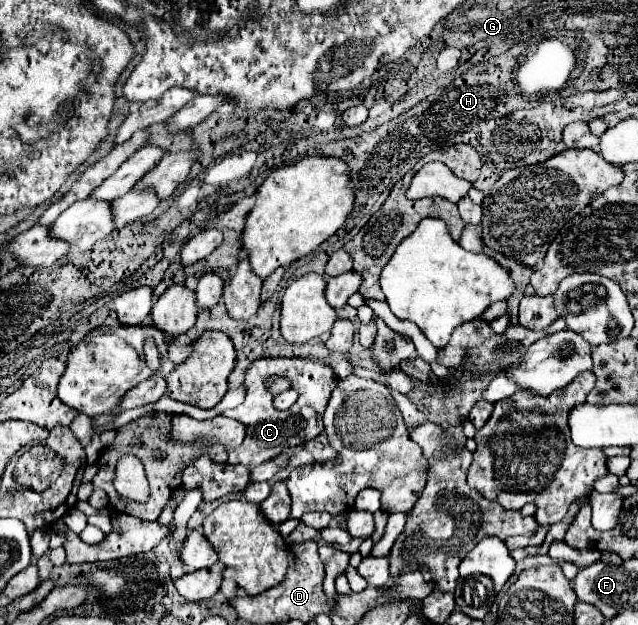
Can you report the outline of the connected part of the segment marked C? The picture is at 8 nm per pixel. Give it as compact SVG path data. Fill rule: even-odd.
M260 358L254 360L248 368L248 376L244 380L246 386L246 400L244 404L226 410L224 414L236 420L244 420L248 424L246 440L242 446L228 452L230 464L246 464L246 466L258 466L266 460L272 460L280 456L288 448L296 448L312 438L316 438L322 430L322 414L326 410L326 402L330 400L330 394L334 386L338 384L338 378L330 366L324 366L320 362L312 362L308 358ZM274 376L288 378L292 382L292 388L296 388L298 402L286 410L278 412L272 406L274 396L268 392L268 382Z

